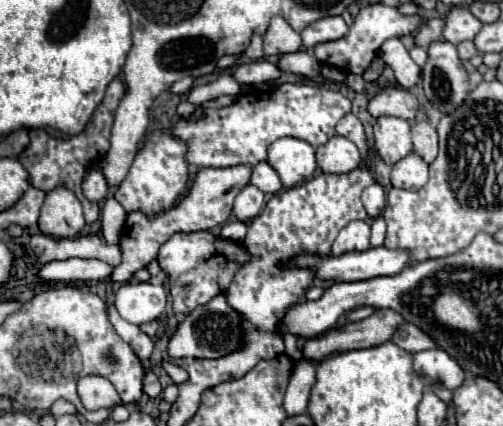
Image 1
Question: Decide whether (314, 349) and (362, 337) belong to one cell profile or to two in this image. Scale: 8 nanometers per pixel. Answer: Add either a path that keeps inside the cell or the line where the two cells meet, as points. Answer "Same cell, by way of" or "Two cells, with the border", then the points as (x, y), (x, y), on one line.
Same cell, by way of (324, 351)

